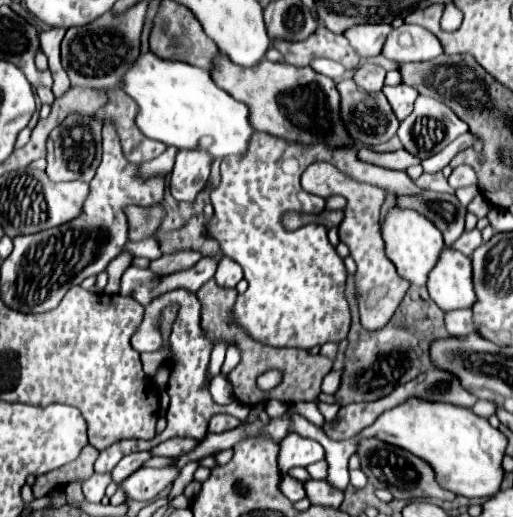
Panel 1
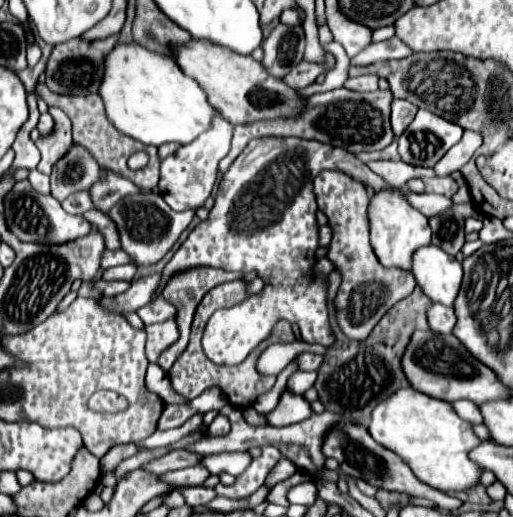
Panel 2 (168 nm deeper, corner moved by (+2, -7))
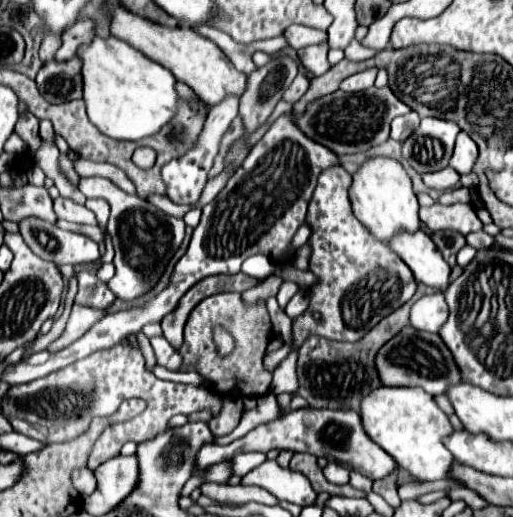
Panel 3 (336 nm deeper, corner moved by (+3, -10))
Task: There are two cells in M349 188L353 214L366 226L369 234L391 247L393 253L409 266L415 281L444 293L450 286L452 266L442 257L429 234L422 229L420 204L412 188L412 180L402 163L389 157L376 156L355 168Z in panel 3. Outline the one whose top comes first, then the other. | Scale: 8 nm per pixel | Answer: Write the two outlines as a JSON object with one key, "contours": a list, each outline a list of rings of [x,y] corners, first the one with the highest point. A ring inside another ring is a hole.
{"contours":[[[[376,156],[355,170],[357,172],[351,172],[353,180],[349,188],[351,207],[355,217],[366,226],[373,238],[388,245],[399,234],[422,230],[420,204],[402,163],[389,157]]],[[[423,229],[399,234],[388,246],[409,266],[416,282],[436,288],[441,293],[449,288],[452,266]]]]}

